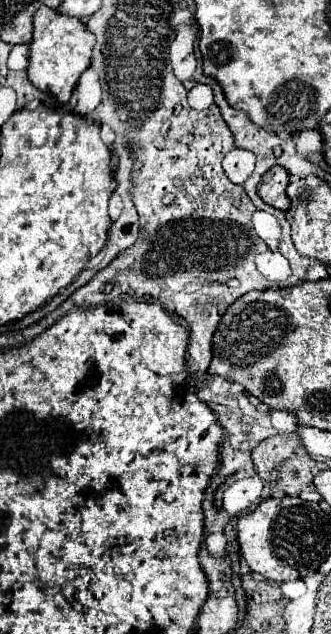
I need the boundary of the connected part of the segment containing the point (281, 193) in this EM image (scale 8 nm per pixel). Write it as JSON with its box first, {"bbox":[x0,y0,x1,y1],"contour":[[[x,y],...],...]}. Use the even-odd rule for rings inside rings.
{"bbox":[259,167,289,211],"contour":[[[273,167],[265,173],[265,177],[261,179],[259,185],[259,197],[269,203],[271,207],[277,207],[281,211],[289,209],[289,197],[285,193],[289,185],[289,173],[283,167]]]}

